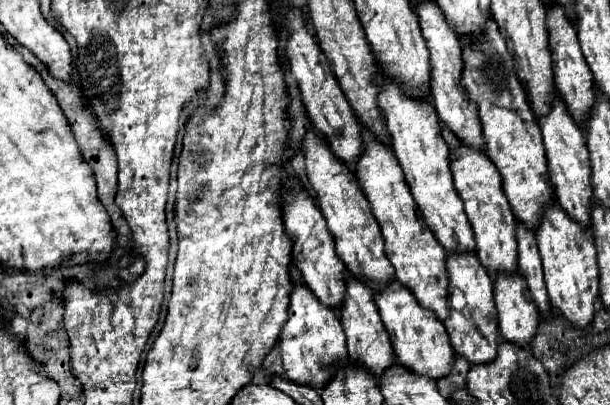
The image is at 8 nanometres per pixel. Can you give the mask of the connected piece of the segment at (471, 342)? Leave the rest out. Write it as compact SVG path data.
M473 250L451 252L447 254L445 262L447 262L451 286L459 288L467 300L463 312L457 312L451 308L449 318L443 322L449 332L451 344L455 352L465 356L469 362L489 362L489 358L495 358L497 354L497 342L501 342L497 310L495 310L495 300L493 300L493 280Z

